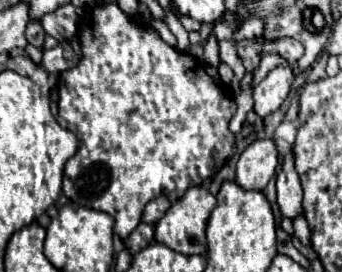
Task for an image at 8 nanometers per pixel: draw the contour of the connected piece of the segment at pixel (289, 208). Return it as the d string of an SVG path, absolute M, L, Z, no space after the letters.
M293 152L285 154L281 170L277 174L277 204L283 216L295 218L301 214L301 200L303 200L303 190L299 182L299 174L295 170L295 156Z

